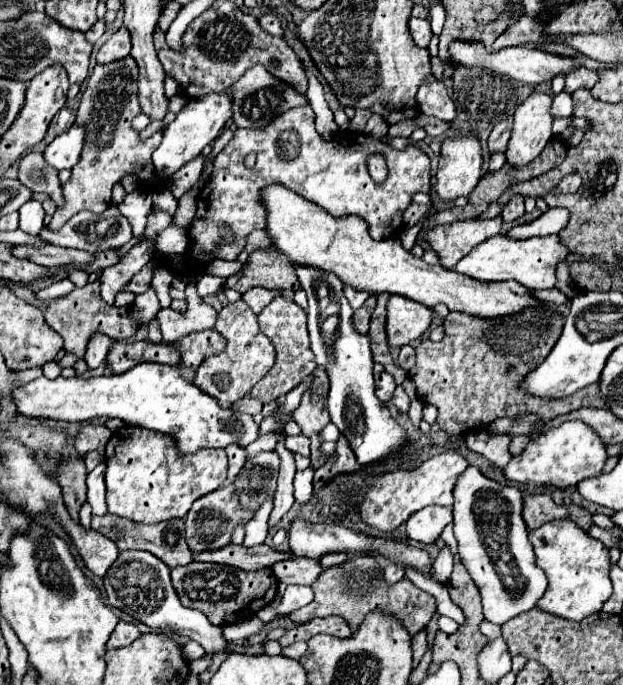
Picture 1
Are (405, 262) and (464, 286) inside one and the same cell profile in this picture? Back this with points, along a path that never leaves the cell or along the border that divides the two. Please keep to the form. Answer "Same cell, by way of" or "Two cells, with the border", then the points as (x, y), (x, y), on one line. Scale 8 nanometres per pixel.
Same cell, by way of (451, 289)

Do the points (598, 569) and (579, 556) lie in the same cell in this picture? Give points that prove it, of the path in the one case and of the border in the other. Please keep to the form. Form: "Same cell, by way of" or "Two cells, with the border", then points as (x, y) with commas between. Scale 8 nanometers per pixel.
Same cell, by way of (585, 564)

